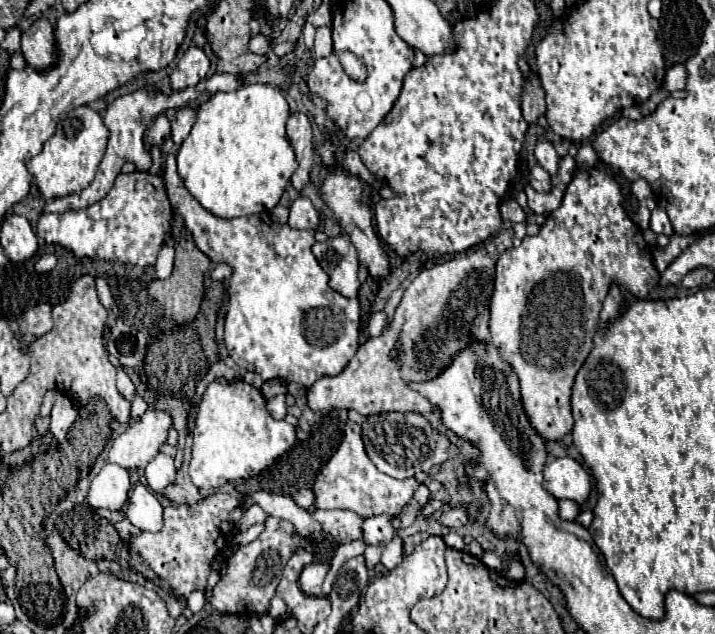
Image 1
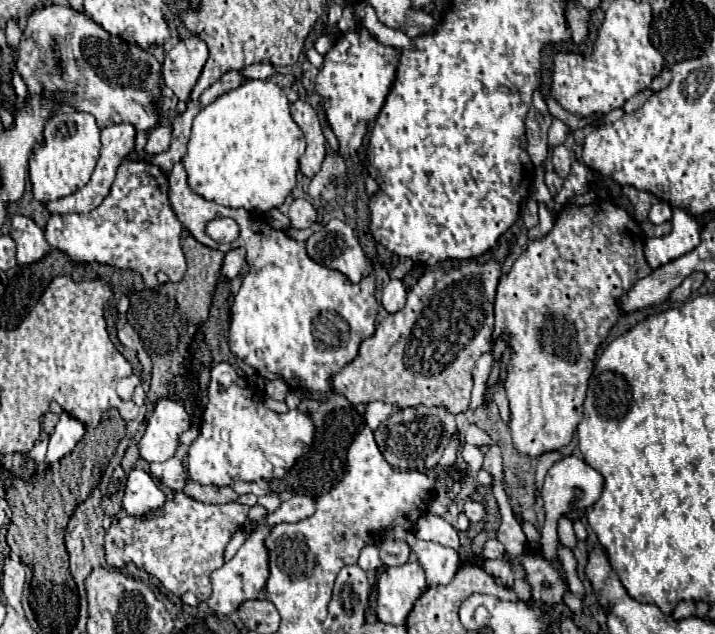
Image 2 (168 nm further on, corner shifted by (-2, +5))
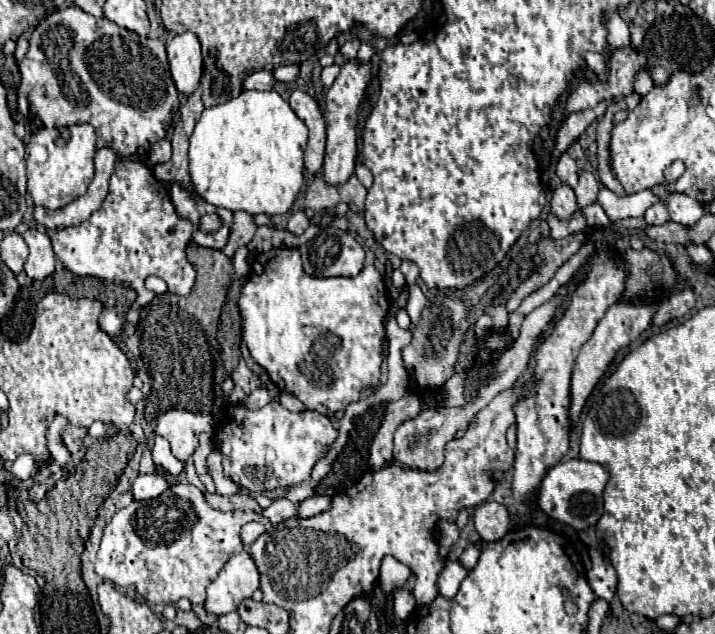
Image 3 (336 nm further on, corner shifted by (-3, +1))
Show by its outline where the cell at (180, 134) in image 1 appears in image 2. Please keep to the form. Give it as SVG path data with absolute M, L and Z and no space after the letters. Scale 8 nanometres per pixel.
M226 72L218 82L214 82L202 96L200 96L200 106L204 108L206 104L214 102L218 96L242 86L246 82L246 78L240 74L240 72Z

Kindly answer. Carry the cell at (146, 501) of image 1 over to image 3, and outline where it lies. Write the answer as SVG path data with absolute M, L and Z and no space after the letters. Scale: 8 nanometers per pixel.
M149 474L149 476L137 476L133 482L133 500L151 500L161 496L169 488L169 482L161 474Z

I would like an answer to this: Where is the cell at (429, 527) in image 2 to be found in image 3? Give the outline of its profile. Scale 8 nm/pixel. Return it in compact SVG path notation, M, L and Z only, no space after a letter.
M445 558L445 570L439 576L439 594L443 596L455 596L459 590L459 584L467 578L467 572L471 572L469 568L465 568L459 560L449 560Z

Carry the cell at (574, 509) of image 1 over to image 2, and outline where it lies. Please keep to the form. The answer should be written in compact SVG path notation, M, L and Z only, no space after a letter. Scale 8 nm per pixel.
M562 516L562 520L558 522L558 536L560 536L560 544L566 548L574 548L578 542L574 528L572 528L572 522L566 516Z

